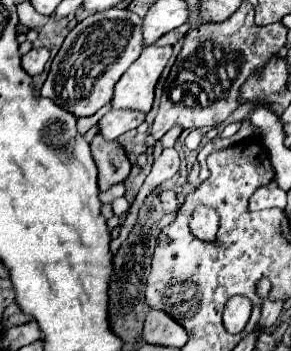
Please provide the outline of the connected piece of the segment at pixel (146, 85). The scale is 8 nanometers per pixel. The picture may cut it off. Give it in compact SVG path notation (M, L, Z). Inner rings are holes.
M146 47L142 55L128 67L114 89L114 109L150 111L154 103L156 83L172 55L172 47Z

